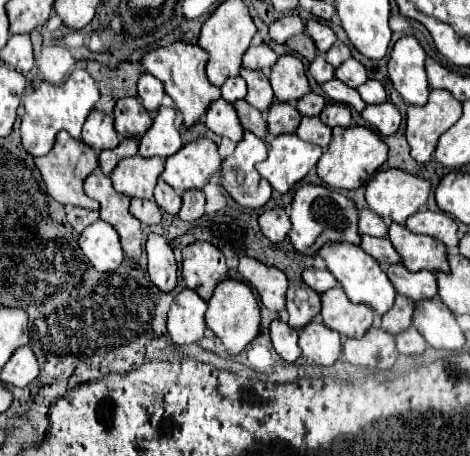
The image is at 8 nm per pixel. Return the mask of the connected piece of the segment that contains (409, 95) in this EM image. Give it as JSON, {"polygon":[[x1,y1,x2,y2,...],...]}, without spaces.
{"polygon":[[412,35,396,41,388,59,388,75,394,89,408,105,424,105,428,101,428,81,424,71,426,53]]}

